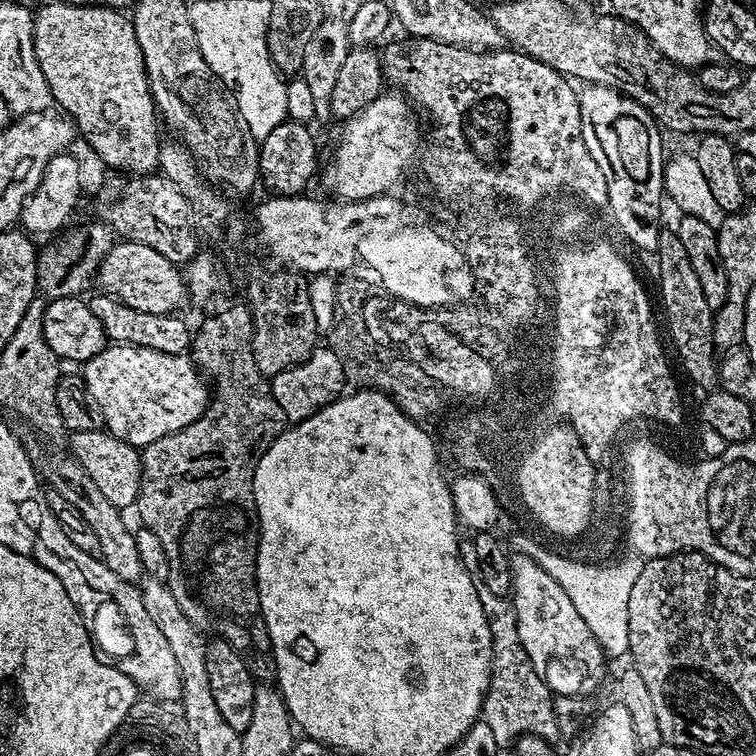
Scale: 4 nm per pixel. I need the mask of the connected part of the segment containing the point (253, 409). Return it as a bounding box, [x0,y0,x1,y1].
[134,304,290,618]

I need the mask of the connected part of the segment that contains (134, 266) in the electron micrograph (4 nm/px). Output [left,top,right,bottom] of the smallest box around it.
[98,239,188,314]

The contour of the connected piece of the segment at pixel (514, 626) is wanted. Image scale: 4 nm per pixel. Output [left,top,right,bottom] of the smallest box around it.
[472,572,560,746]

